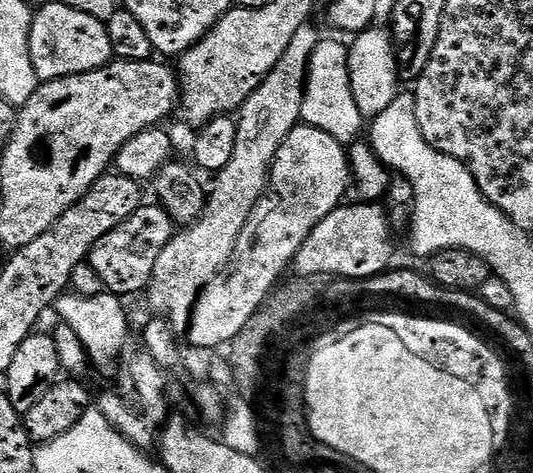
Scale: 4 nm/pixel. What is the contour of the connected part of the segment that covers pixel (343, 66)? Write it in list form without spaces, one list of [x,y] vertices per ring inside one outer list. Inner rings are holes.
[[[320,40],[318,47],[313,51],[311,56],[311,65],[307,68],[307,90],[305,91],[305,99],[303,100],[302,124],[312,125],[321,131],[325,131],[325,135],[333,135],[333,139],[340,141],[344,147],[350,146],[352,143],[360,140],[359,132],[364,132],[365,120],[358,113],[357,105],[354,103],[353,89],[350,87],[350,71],[347,62],[348,46],[342,45],[339,41]]]

